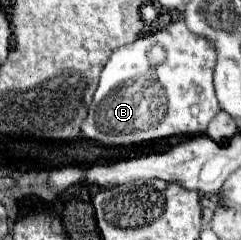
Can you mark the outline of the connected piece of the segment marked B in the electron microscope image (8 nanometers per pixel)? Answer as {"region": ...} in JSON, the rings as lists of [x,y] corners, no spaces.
{"region":[[[183,20],[175,21],[153,35],[139,37],[137,41],[115,49],[101,71],[97,91],[87,109],[87,119],[81,125],[81,137],[107,147],[129,147],[171,135],[205,133],[209,121],[219,113],[219,103],[213,89],[215,59],[217,57],[213,45],[207,43],[203,35],[191,33]]]}

